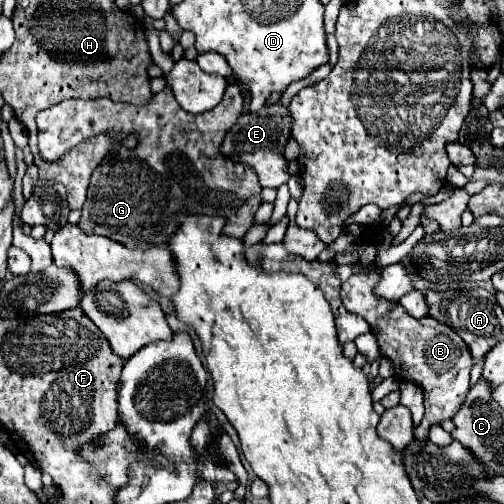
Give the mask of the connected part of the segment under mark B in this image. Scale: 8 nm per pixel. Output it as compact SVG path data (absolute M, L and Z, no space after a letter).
M377 272L353 274L341 284L341 300L349 312L369 322L371 332L379 342L381 356L389 358L393 364L393 378L399 382L415 382L423 390L425 416L415 428L415 440L425 442L431 426L437 426L443 420L453 420L455 410L463 406L463 398L467 398L469 390L469 372L475 362L467 350L467 344L449 326L429 316L421 320L411 318L399 302L375 296L373 290L377 288L379 280L381 276Z

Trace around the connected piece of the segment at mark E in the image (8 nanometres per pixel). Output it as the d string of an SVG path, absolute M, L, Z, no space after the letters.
M281 102L265 104L257 112L243 112L237 118L235 126L225 134L225 138L221 142L221 154L225 158L231 158L233 162L251 166L263 188L277 188L289 180L287 160L285 160L283 152L285 152L285 144L291 138L291 126L293 126L291 112Z

